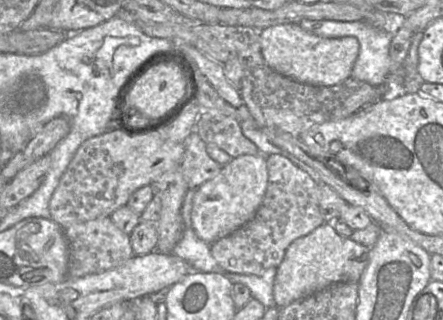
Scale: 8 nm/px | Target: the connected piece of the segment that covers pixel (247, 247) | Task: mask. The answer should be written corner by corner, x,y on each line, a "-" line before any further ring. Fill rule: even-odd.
279,154
267,157
267,168
267,190
254,218
231,235
210,245
213,258
222,269
229,273
258,275
266,269
277,268
283,261
287,248
295,240
310,234
325,223
319,205
320,188
306,172

